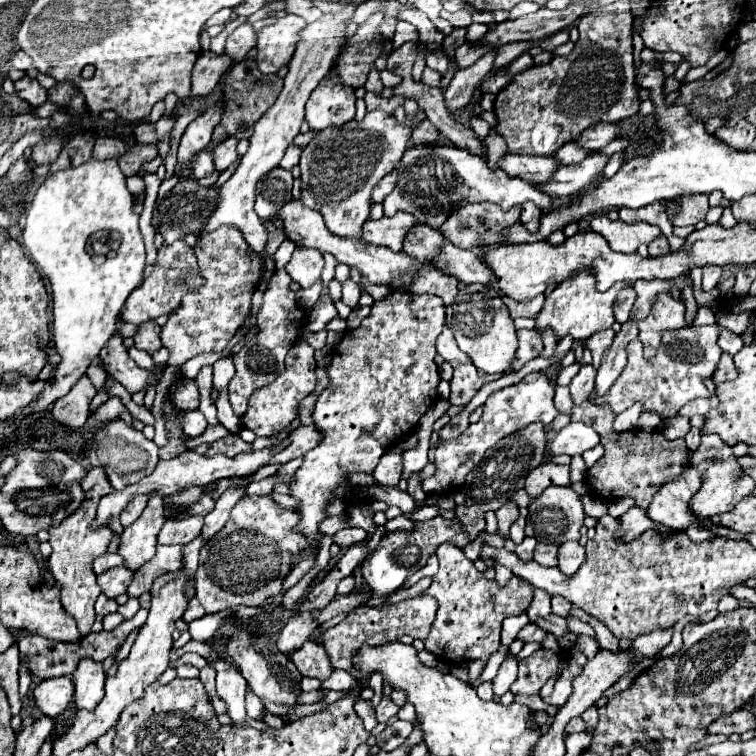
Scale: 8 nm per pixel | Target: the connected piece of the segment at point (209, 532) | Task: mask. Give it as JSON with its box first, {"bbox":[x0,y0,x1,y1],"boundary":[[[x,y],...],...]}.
{"bbox":[201,486,245,542],"boundary":[[[245,486],[239,490],[229,488],[227,492],[223,492],[223,496],[217,500],[215,508],[205,516],[205,526],[201,530],[203,542],[213,538],[213,534],[217,534],[217,530],[221,530],[221,526],[225,526],[225,522],[229,520],[231,508],[237,504],[237,500],[243,496],[243,492],[245,492]]]}

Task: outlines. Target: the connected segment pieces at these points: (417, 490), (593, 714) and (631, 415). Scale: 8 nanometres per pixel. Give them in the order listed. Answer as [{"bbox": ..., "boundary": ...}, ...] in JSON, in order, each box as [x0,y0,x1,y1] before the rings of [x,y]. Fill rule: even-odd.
[{"bbox":[407,473,427,511],"boundary":[[[413,473],[407,480],[408,482],[407,491],[417,503],[417,507],[413,511],[419,510],[423,506],[424,500],[427,498],[427,494],[423,492],[421,487],[421,480],[417,476],[418,476],[417,473],[415,474]]]},{"bbox":[581,706,598,733],"boundary":[[[595,706],[587,709],[582,715],[581,718],[586,722],[587,729],[586,733],[591,733],[595,730],[598,723],[598,712],[596,711]]]},{"bbox":[615,402,643,430],"boundary":[[[637,402],[637,404],[633,404],[631,408],[627,408],[625,412],[617,414],[617,418],[615,418],[615,430],[629,430],[629,428],[635,428],[641,410],[643,410],[643,404]]]}]

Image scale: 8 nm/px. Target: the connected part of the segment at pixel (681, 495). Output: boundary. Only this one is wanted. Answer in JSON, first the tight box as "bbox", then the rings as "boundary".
{"bbox":[647,468,701,532],"boundary":[[[695,468],[681,474],[677,480],[671,480],[661,486],[661,490],[655,494],[651,506],[647,508],[647,516],[671,528],[673,532],[683,532],[691,524],[701,524],[701,518],[695,518],[689,510],[689,502],[693,494],[701,488],[701,478]]]}

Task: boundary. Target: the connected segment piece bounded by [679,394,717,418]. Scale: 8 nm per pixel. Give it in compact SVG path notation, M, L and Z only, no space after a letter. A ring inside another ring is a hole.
M713 394L713 396L709 396L709 398L697 398L697 400L687 402L687 404L679 410L679 414L685 416L685 418L691 418L691 416L695 416L695 414L703 416L703 414L707 414L711 408L715 408L715 406L717 406L717 396Z

